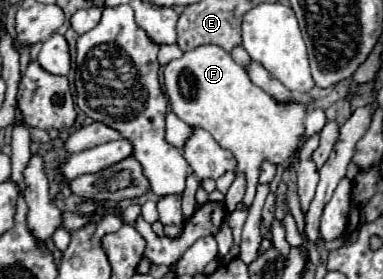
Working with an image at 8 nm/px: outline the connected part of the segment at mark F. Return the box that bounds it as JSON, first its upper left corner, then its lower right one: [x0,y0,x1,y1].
[163,46,305,258]

